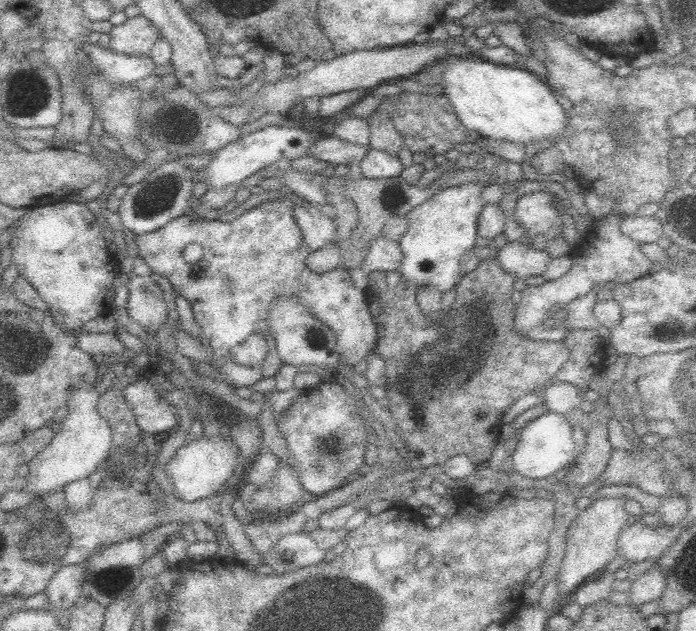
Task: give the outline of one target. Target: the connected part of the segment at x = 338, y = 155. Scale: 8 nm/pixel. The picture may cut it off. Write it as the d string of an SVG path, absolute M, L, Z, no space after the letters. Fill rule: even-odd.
M330 133L329 136L321 135L308 150L308 155L318 160L324 160L324 162L330 163L332 167L336 164L359 163L370 149L369 144L366 146L352 144L340 140Z

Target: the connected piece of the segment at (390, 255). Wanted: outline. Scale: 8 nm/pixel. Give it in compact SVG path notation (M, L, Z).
M378 236L369 247L367 254L360 263L360 268L350 271L353 284L360 291L369 289L368 280L372 272L391 272L400 269L403 255L398 242Z

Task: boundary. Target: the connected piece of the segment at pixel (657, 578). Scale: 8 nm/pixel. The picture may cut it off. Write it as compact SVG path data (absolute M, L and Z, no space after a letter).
M656 562L644 574L631 582L626 591L627 603L640 607L646 602L658 601L664 592L664 586L664 571L662 571L660 563Z

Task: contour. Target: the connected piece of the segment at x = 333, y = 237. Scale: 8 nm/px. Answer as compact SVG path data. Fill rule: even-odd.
M313 203L302 205L296 204L294 217L308 249L312 252L328 244L337 244L337 223L326 213L326 209Z

